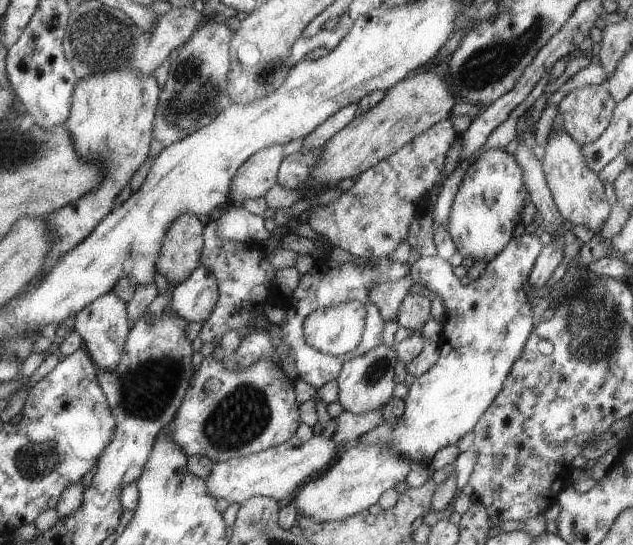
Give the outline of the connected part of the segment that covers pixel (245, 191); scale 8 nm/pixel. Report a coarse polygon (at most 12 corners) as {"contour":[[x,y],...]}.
{"contour":[[284,145],[267,147],[234,175],[229,204],[243,206],[278,183]]}

